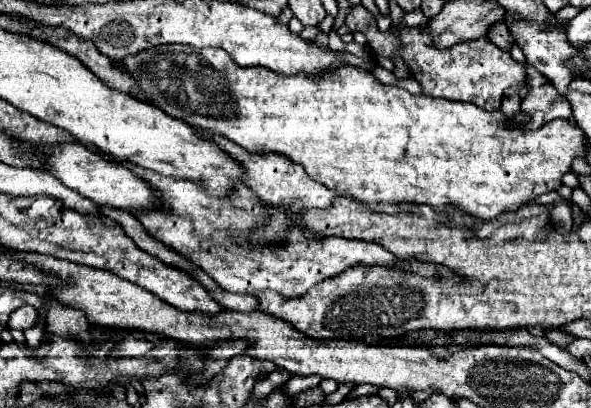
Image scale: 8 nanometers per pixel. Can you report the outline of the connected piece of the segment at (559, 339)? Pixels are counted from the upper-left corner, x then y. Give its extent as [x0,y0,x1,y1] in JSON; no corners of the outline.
[546,329,572,349]

